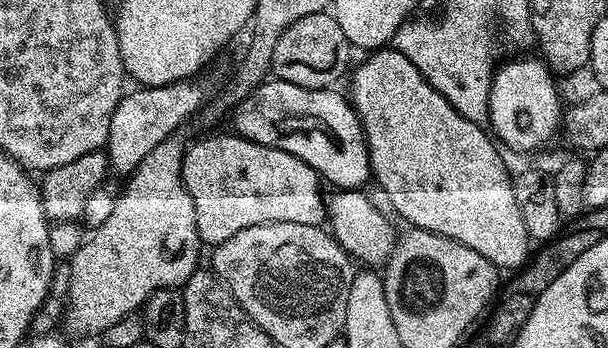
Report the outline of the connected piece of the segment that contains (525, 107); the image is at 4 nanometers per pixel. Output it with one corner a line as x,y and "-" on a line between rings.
534,56
499,63
490,83
489,127
493,135
514,152
534,152
544,147
557,132
559,135
564,124
564,103
558,97
555,73
545,60

